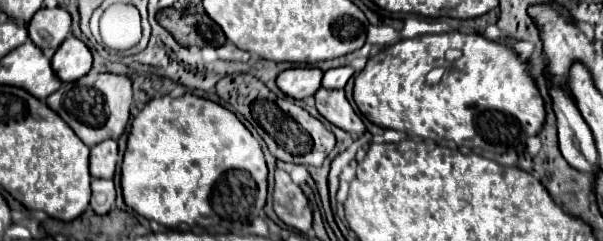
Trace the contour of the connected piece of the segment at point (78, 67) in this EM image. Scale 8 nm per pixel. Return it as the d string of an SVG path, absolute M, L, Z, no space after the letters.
M69 36L55 52L51 66L63 82L75 82L77 78L81 78L89 72L91 62L93 62L93 58L91 58L89 48L79 38Z

